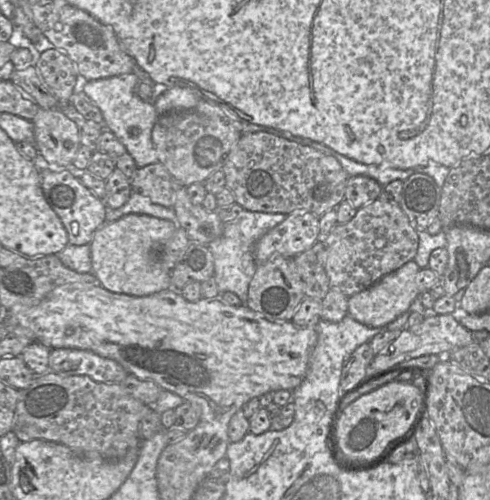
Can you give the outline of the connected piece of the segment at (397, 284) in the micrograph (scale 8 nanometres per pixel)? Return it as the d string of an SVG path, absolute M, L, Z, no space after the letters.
M413 260L402 267L383 276L369 288L348 297L348 314L369 327L383 327L406 312L411 303L420 295L415 278L421 268Z

